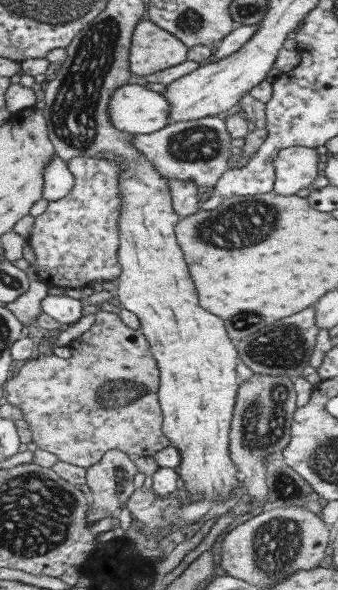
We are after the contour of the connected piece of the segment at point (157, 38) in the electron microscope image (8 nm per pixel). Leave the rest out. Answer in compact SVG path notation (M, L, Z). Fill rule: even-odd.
M142 20L134 29L129 67L140 76L160 72L187 60L188 47L177 36L152 21Z

